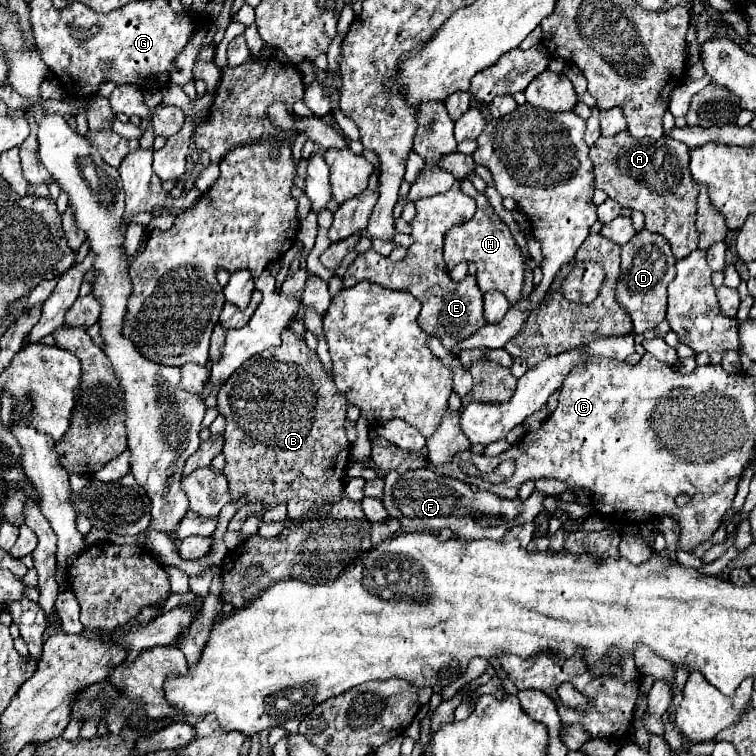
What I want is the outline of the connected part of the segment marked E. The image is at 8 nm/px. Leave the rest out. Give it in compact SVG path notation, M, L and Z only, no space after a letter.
M456 181L450 191L442 195L418 199L414 205L418 213L410 223L414 245L408 249L408 257L404 261L392 263L388 257L378 255L374 249L360 253L344 275L344 287L352 287L354 283L368 279L372 283L378 283L394 291L408 291L422 303L422 311L418 317L420 329L426 331L428 335L438 337L444 347L452 351L457 341L464 340L466 335L474 335L480 329L480 321L486 321L482 313L482 291L478 289L476 279L466 277L460 283L452 283L442 259L446 231L454 223L470 221L476 211L476 203L472 197L460 191L460 181Z

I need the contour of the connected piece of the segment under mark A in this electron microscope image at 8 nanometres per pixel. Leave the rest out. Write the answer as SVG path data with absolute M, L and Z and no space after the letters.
M628 131L612 135L612 137L600 137L596 145L590 147L590 159L594 163L594 183L596 189L602 189L610 199L618 201L626 199L628 193L626 183L654 183L658 187L658 193L640 193L640 185L630 185L630 189L636 187L636 197L630 197L630 209L638 209L644 213L644 227L652 233L660 233L668 239L672 253L676 259L688 257L694 249L698 249L698 231L696 231L696 195L698 195L698 183L692 179L688 171L690 161L690 149L674 139L668 139L666 135L660 139L632 139Z

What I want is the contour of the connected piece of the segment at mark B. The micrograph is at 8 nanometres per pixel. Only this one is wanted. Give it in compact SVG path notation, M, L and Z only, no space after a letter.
M292 331L282 333L280 347L248 359L248 363L244 363L244 367L240 367L240 371L236 371L236 375L232 375L218 391L218 411L226 417L226 443L222 451L226 459L224 475L228 477L234 501L248 497L248 501L264 503L268 509L286 503L290 521L298 523L300 519L308 519L312 509L326 509L332 501L338 501L344 493L350 457L350 443L344 431L346 405L348 401L336 389L334 379L324 373L316 353Z

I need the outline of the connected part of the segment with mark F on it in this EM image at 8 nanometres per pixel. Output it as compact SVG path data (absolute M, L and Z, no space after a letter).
M416 469L406 473L388 473L384 479L384 507L388 509L390 517L402 523L402 531L416 533L416 531L432 531L438 533L440 529L450 529L454 535L462 539L494 539L500 541L506 531L514 525L516 515L522 509L522 501L514 499L500 499L490 491L472 491L470 485L440 477L428 469Z

